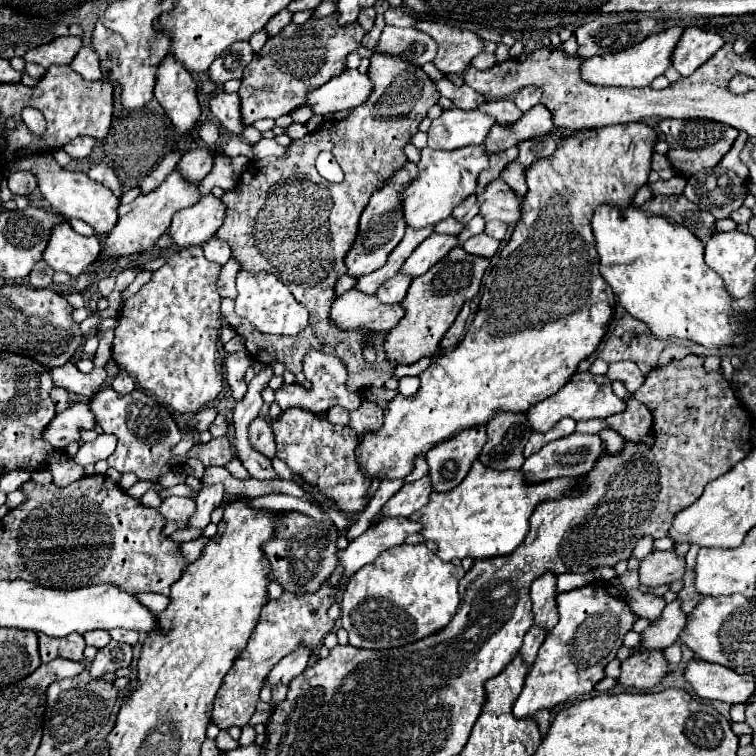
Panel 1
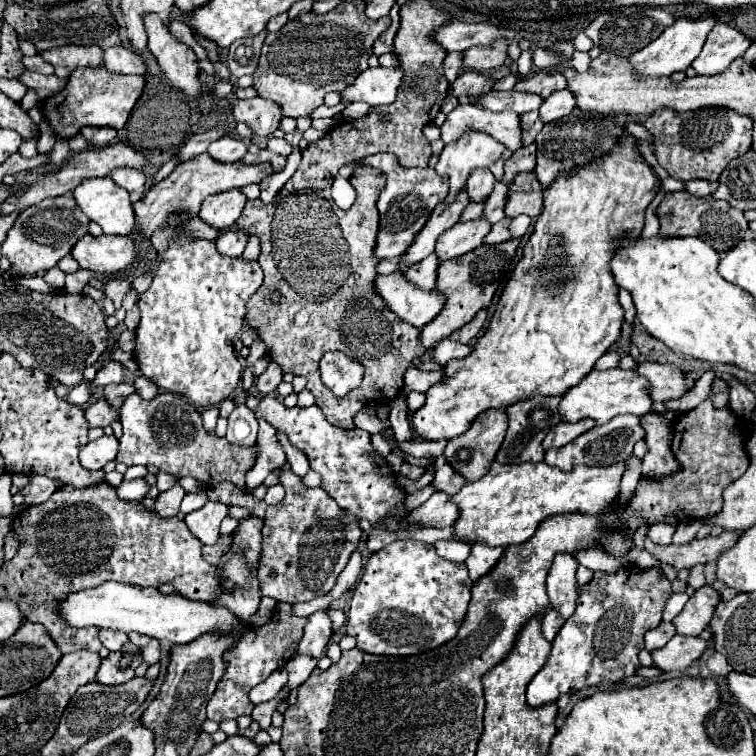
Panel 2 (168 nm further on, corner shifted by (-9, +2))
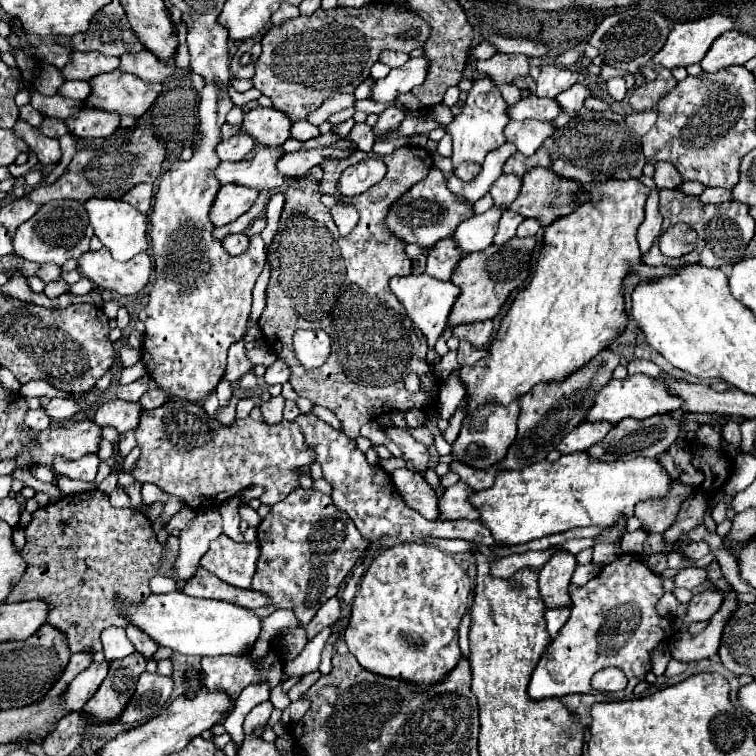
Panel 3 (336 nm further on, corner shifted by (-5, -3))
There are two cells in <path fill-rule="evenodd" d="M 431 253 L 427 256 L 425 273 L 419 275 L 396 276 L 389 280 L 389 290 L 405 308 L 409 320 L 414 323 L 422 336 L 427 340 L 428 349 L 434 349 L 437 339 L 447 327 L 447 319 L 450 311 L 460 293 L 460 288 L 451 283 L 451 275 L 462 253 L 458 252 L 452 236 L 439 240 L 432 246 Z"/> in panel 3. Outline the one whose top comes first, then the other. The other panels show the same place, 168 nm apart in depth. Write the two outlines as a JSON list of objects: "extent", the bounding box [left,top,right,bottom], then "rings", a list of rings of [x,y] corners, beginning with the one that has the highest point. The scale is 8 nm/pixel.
[{"extent":[426,236,462,280],"rings":[[[452,236],[439,240],[432,246],[430,252],[426,261],[426,275],[430,275],[437,280],[450,280],[453,270],[455,270],[455,266],[462,256],[462,253],[458,252]]]},{"extent":[389,273,460,349],"rings":[[[426,273],[419,275],[396,276],[389,280],[389,290],[405,308],[409,320],[414,323],[422,336],[427,340],[428,349],[434,349],[437,339],[447,327],[450,311],[460,293],[460,288],[455,287],[451,280],[437,280]]]}]

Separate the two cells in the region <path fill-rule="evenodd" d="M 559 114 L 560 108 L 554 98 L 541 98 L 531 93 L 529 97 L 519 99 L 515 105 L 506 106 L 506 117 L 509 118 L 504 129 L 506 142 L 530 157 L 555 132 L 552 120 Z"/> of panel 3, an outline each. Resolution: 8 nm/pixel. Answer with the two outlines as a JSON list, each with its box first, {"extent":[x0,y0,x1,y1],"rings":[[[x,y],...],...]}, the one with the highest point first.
[{"extent":[506,93,560,122],"rings":[[[535,93],[519,99],[515,105],[506,106],[506,117],[509,120],[534,119],[552,122],[559,114],[560,108],[554,98],[537,97]]]},{"extent":[504,119,555,157],"rings":[[[534,119],[509,120],[504,129],[506,142],[513,144],[517,152],[530,157],[542,148],[542,144],[555,132],[552,122],[539,121]]]}]

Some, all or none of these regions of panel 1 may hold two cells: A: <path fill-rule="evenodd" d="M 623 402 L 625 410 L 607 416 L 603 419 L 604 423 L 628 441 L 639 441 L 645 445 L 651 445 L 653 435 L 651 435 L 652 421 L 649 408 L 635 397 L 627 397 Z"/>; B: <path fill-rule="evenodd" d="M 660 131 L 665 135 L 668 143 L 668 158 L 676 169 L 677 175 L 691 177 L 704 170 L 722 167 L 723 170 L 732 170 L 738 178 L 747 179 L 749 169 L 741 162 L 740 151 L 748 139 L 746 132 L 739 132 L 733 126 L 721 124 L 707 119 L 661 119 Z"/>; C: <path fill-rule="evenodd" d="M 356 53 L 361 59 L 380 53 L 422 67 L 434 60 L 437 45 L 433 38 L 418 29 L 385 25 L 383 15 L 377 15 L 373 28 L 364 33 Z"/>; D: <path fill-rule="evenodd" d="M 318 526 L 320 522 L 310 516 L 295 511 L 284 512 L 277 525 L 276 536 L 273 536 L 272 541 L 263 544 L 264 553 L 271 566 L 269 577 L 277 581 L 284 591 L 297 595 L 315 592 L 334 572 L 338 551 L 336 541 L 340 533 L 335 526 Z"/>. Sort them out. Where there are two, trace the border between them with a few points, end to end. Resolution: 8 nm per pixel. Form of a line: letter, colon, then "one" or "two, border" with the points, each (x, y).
A: one
B: two, border (739, 132), (727, 152), (717, 162), (717, 166)
C: two, border (384, 24), (379, 33), (379, 38), (372, 47), (361, 45)
D: one

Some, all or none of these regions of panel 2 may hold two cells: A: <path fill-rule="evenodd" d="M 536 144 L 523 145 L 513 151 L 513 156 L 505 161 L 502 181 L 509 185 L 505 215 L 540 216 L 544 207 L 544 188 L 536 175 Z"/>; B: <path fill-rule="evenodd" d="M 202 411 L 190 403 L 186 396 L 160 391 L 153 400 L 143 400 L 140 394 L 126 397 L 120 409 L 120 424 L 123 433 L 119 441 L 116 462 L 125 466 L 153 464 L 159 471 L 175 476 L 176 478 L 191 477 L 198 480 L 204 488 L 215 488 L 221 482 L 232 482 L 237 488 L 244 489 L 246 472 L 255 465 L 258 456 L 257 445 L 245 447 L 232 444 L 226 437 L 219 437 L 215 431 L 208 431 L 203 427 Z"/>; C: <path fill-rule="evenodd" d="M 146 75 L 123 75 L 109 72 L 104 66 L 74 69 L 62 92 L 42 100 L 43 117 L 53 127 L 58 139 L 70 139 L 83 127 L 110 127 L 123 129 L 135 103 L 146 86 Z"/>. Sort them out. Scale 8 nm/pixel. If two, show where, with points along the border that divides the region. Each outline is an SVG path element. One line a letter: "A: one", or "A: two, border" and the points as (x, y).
A: two, border (533, 171), (521, 171), (512, 180), (510, 185)
B: one
C: one

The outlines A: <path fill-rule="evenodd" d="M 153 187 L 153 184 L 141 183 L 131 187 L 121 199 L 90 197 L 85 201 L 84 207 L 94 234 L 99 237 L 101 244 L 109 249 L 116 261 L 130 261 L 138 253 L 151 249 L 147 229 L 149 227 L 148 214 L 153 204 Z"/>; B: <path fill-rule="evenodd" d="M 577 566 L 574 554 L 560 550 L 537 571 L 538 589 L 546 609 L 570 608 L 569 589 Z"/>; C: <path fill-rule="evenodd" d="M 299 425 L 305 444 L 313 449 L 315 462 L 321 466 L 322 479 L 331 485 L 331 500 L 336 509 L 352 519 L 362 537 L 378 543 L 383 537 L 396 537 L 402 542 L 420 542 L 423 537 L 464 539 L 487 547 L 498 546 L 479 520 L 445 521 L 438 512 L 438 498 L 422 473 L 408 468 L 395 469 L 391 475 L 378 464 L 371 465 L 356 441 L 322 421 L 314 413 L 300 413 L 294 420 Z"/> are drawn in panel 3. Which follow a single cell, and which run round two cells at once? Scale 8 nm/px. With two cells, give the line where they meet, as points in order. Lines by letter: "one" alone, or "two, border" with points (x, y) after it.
A: two, border (120, 199), (128, 202), (139, 212), (147, 216)
B: one
C: two, border (390, 475), (396, 490), (407, 505), (430, 520), (439, 518)

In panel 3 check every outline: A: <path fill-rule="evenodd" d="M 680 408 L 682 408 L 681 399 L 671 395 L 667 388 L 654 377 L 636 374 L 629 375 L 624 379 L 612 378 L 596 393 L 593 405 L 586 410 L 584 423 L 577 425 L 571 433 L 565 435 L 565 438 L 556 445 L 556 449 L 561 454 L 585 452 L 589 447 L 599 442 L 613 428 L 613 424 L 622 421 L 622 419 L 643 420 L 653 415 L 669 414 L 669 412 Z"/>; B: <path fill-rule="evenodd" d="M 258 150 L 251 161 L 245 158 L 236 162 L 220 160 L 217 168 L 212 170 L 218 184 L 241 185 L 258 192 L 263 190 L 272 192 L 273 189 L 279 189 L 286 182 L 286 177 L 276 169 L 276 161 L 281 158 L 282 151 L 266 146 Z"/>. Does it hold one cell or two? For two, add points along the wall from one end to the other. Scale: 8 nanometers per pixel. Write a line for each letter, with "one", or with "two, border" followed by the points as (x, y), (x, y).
A: two, border (585, 420), (605, 421), (612, 424)
B: one

